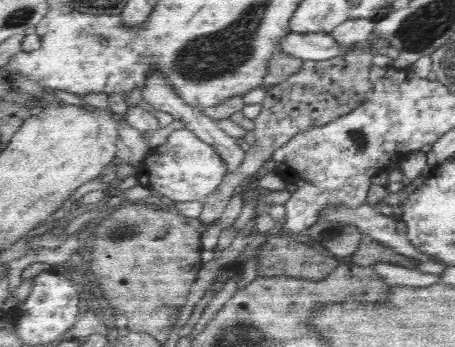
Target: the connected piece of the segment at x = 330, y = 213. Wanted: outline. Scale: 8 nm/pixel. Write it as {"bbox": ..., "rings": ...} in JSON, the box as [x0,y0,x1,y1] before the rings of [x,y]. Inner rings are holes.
{"bbox":[320,203,433,262],"rings":[[[363,203],[355,209],[350,207],[333,207],[323,209],[320,220],[341,222],[357,226],[365,239],[373,239],[386,246],[392,247],[397,253],[413,258],[418,262],[433,261],[429,255],[417,251],[406,235],[395,231],[396,218],[394,215],[382,215],[378,207]]]}

